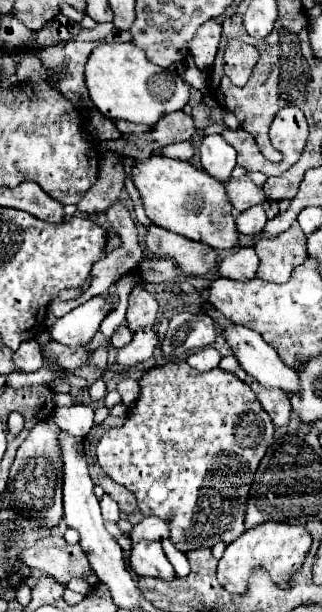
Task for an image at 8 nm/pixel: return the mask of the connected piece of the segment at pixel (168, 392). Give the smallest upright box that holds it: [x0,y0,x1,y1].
[97,360,273,552]

